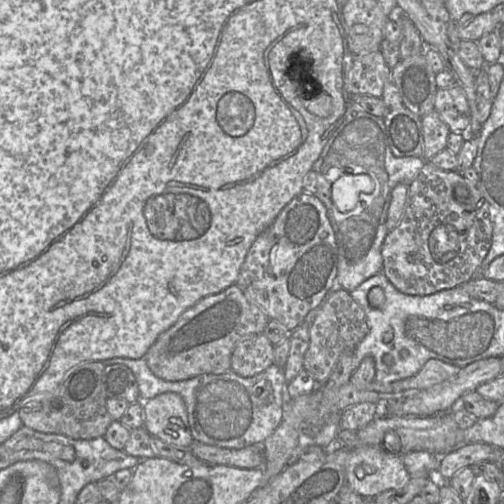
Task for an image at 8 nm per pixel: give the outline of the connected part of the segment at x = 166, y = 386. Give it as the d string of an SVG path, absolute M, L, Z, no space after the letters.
M144 358L114 359L117 365L124 365L133 372L141 402L167 392L177 393L182 397L194 441L230 449L262 444L283 419L283 392L287 381L283 368L275 363L252 377L241 377L228 371L222 374L202 374L182 381L166 381L153 374Z

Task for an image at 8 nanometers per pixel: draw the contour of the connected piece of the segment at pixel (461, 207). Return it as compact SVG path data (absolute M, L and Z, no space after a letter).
M430 162L408 186L400 222L381 248L383 273L393 286L408 295L429 295L472 280L493 240L488 204L476 187L474 168L443 170Z

